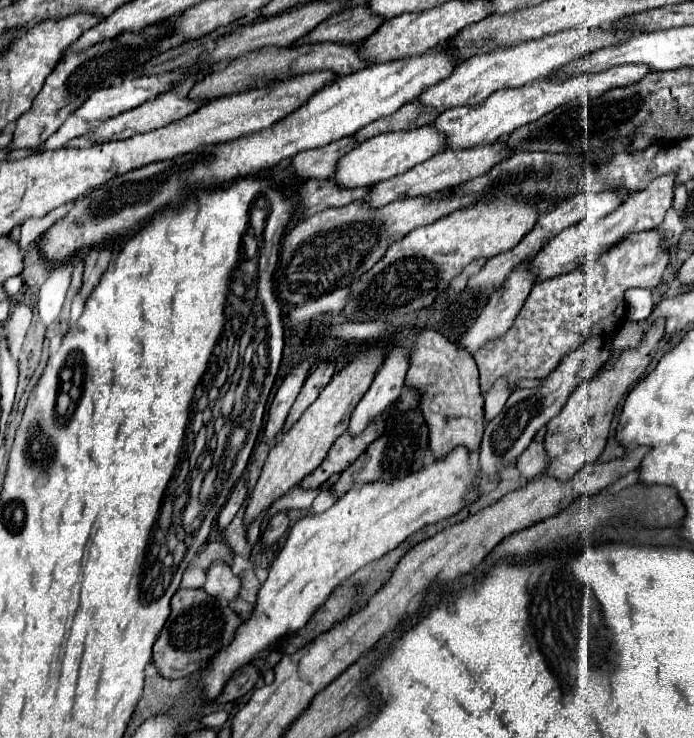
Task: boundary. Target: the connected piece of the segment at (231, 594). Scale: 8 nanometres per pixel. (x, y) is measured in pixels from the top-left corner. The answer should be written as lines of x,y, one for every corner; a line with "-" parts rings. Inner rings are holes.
214,561
208,567
206,583
202,589
220,601
232,601
240,591
240,577
232,573
226,561

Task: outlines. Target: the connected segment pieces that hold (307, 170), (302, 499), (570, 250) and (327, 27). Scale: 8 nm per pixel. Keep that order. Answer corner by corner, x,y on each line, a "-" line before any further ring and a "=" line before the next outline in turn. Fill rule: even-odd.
342,137
324,147
302,151
292,161
292,171
304,179
328,179
334,177
340,155
346,155
356,147
358,141
354,137
=
334,474
322,485
322,488
315,490
304,490
299,485
292,488
286,495
276,500
271,507
268,509
265,518
260,526
260,536
265,531
272,514
277,513
277,511
290,510
290,509
306,509
311,507
314,499
319,495
320,490
327,487
332,487
332,485
339,479
340,474
=
674,173
668,175
660,175
656,179
650,181
650,185
646,185
646,189
636,191
634,195
630,195
626,199
626,203
622,203
618,209
614,209
610,215
596,219
596,221
588,221
582,219
580,223
576,223
574,227
568,227
566,231
558,233
554,239
550,239
546,243
546,247
542,247
542,251
534,257
534,271
538,273
538,279
550,279
556,277
560,273
572,271
574,267
578,267
584,259
588,257
598,257
604,251
608,251
612,245
624,241
628,235
632,233
640,233
640,231
652,231
658,229
660,223
664,221
666,211
672,205
672,197
674,197
674,189
676,189
676,181
674,181
=
368,5
352,7
322,21
312,33
296,41
294,47
306,45
306,43
320,43
320,41
336,41
336,43
362,41
366,39
366,35
374,35
374,31
378,31
378,27
384,21
386,19
380,15
374,15

